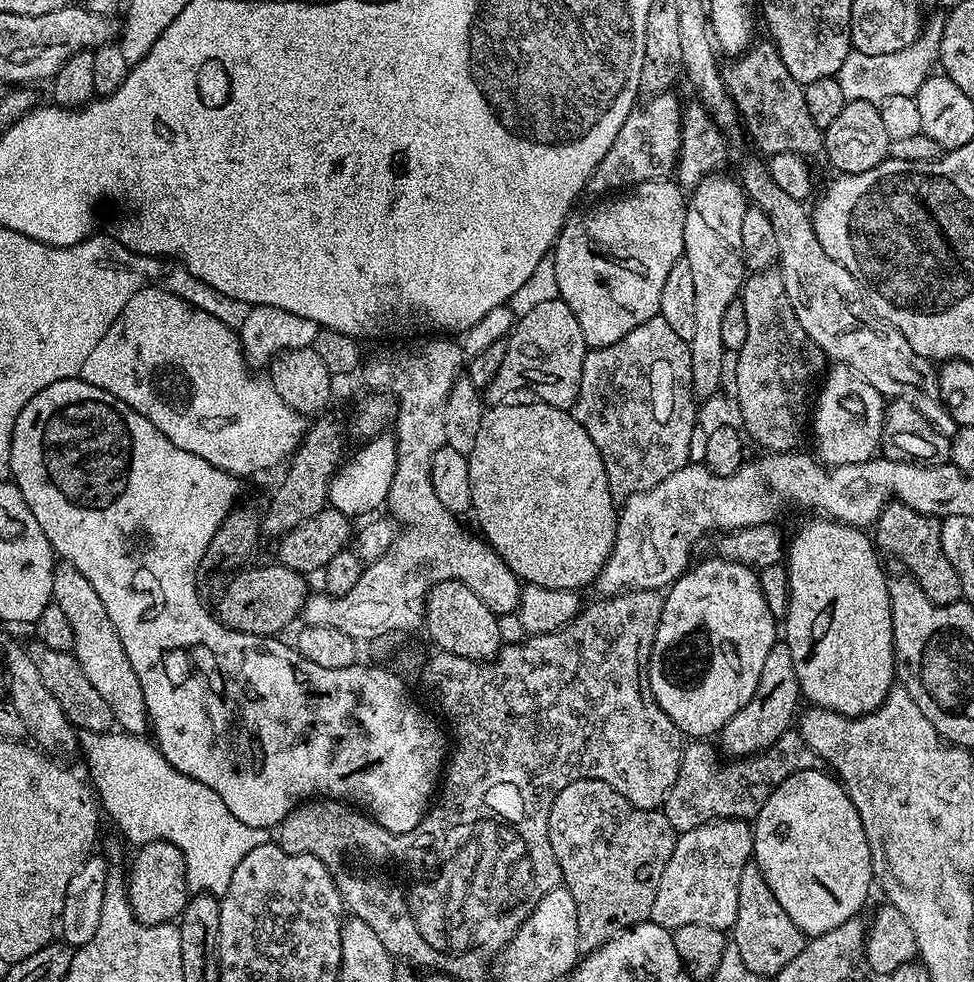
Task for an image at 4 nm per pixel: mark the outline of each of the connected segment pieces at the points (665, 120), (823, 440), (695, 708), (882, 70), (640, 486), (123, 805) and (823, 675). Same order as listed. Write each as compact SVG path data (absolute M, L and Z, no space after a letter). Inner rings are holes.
M675 91L661 92L633 108L622 122L614 146L606 150L606 158L598 162L594 174L588 180L587 191L608 192L624 190L647 180L663 180L673 175L676 159L680 157L680 117L682 103ZM628 184L628 185L627 185ZM611 188L616 188L612 189Z
M833 363L823 380L819 385L820 397L817 400L815 397L810 412L810 436L816 439L815 455L828 466L857 464L873 459L881 447L885 397L874 390L866 378L854 374L854 370L845 364Z
M723 558L715 559L704 560L701 564L693 563L688 571L683 572L667 589L662 606L662 618L658 622L658 630L654 634L654 646L648 659L648 691L656 700L658 707L672 719L674 726L678 726L681 733L688 738L715 737L720 729L726 726L726 722L730 722L730 718L734 718L734 714L738 714L738 710L742 710L742 706L750 702L754 694L754 686L758 686L758 678L762 675L766 654L770 654L772 647L778 643L778 620L770 610L770 606L766 606L766 598L762 598L759 575L745 564Z
M936 12L932 16L932 21L925 23L922 28L922 35L916 43L910 45L906 50L898 50L894 54L862 54L852 50L842 66L837 70L835 78L838 86L842 86L842 94L845 101L868 100L871 104L879 105L881 100L894 98L894 94L903 96L915 96L916 91L926 82L928 76L933 75L940 58L940 43L942 42L942 30L944 29L945 13Z
M659 314L642 322L642 326L634 326L634 330L630 330L630 334L626 334L626 338L622 338L610 346L588 349L582 362L580 396L574 405L574 415L576 421L586 430L586 434L590 434L590 438L594 438L594 446L598 446L598 454L602 454L602 466L606 466L606 478L612 491L613 500L623 502L629 496L639 492L649 492L654 486L658 486L658 482L662 482L662 478L670 478L670 474L674 474L674 470L682 470L688 465L691 457L688 455L692 452L692 427L696 424L696 404L698 404L697 397L692 394L688 341L678 338L678 334L674 334L673 328L666 323L666 318L662 318Z
M84 730L79 733L78 748L81 753L84 751L84 758L88 762L87 775L103 811L107 815L109 812L120 823L125 838L132 846L149 844L155 840L165 840L178 846L178 850L182 850L184 855L186 878L193 893L217 898L224 896L234 878L234 870L238 870L238 862L242 862L242 858L246 858L250 850L258 850L258 846L269 843L269 829L246 826L246 822L238 822L238 818L230 814L226 802L222 802L222 798L218 798L218 794L210 790L210 786L202 786L202 782L174 770L174 766L170 766L170 762L151 739L132 736L123 730Z
M808 518L808 521L801 526L796 532L796 537L791 537L790 543L786 548L786 567L788 570L788 606L786 609L786 615L782 620L782 636L788 645L790 650L790 658L794 658L794 670L798 674L798 682L800 683L800 695L809 705L825 708L831 712L837 712L843 716L865 716L870 714L878 706L882 706L882 702L888 696L888 691L894 686L894 681L897 679L896 674L896 647L892 641L892 607L890 606L890 594L888 593L888 576L884 568L880 565L880 559L882 559L881 553L878 551L873 537L869 535L867 531L863 528L855 528L853 524L841 524L839 520L830 520L827 518Z

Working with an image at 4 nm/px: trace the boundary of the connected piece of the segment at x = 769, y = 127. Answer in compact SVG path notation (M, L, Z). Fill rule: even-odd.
M771 39L753 43L748 51L735 57L732 64L723 69L722 75L728 93L740 113L743 127L748 127L752 140L764 154L774 152L799 152L805 158L812 158L824 147L822 129L810 118L806 110L806 98L802 85L790 76L779 51Z

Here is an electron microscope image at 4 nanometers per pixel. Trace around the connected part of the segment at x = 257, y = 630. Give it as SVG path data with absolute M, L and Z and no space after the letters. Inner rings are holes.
M272 562L265 568L245 567L223 585L220 601L214 604L215 615L227 628L246 632L250 636L276 636L287 624L292 624L304 611L310 589L306 576ZM224 592L224 593L223 593Z

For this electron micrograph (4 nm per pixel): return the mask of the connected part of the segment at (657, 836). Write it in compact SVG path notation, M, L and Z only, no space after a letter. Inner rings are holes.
M575 780L556 795L550 806L548 837L560 867L563 887L570 890L578 910L578 950L581 954L598 951L618 934L651 917L658 882L662 882L662 870L666 870L666 862L670 862L677 835L663 811L642 810L626 802L618 790L601 780Z

